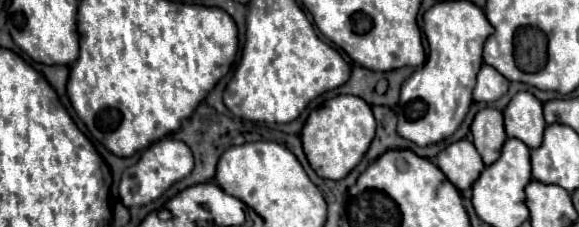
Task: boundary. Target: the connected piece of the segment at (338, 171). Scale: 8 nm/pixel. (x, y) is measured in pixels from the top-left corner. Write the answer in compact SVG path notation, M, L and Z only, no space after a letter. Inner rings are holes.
M340 94L326 100L324 106L310 112L300 132L300 138L312 170L320 178L342 180L368 150L374 132L376 132L376 122L372 116L372 108L358 96Z

